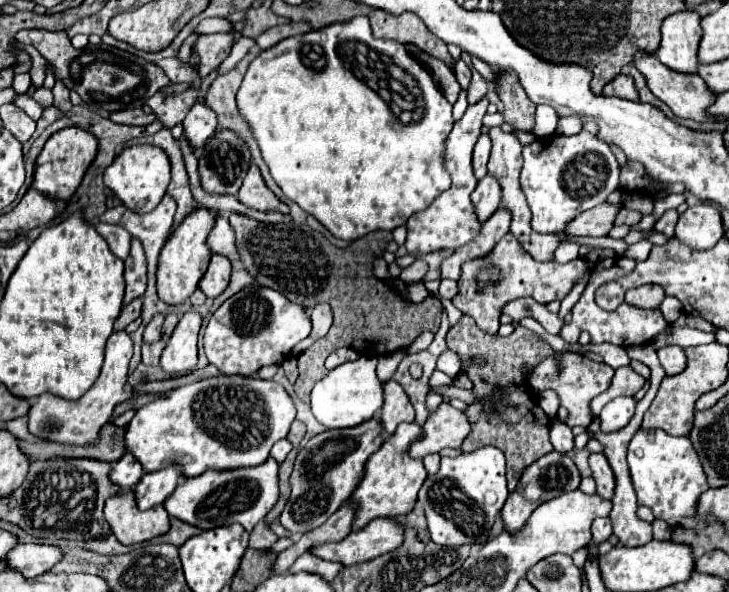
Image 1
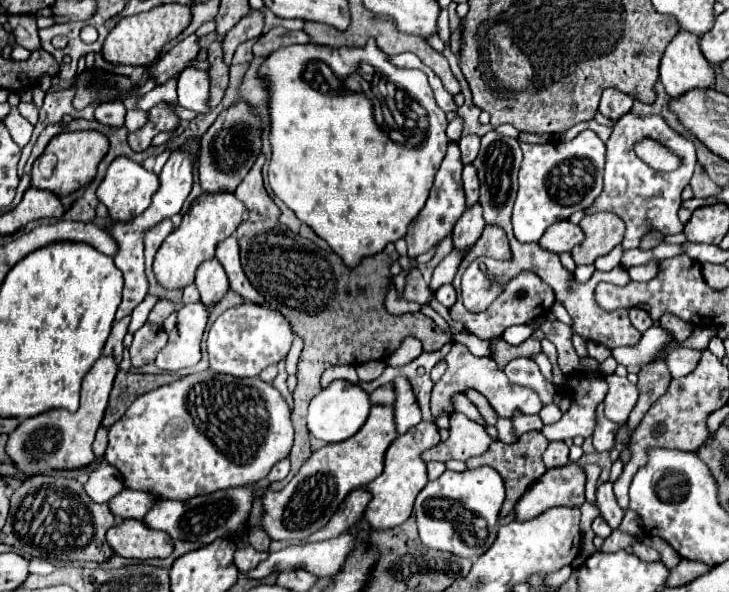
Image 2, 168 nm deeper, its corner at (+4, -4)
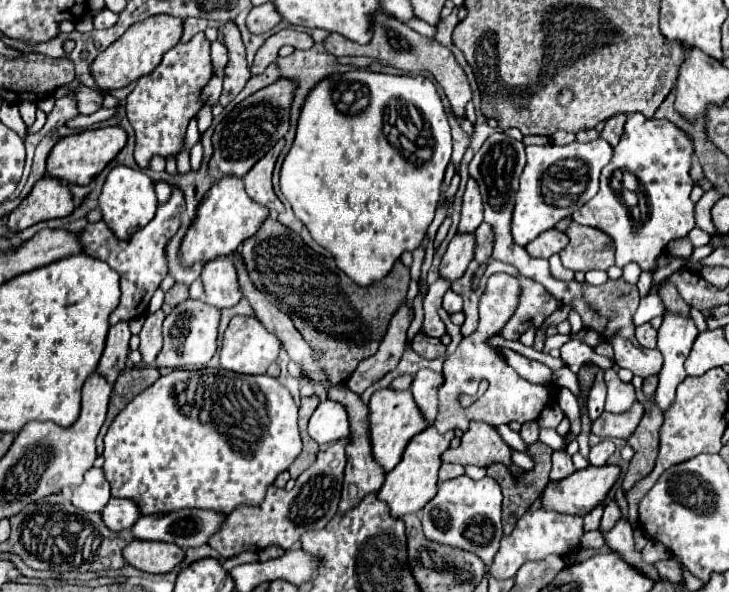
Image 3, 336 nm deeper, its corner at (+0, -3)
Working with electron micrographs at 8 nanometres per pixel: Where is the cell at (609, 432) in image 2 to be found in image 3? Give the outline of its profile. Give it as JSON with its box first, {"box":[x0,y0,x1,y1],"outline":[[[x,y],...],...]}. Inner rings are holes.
{"box":[588,439,614,467],"outline":[[[604,439],[604,441],[600,441],[598,445],[594,445],[594,447],[590,449],[588,463],[594,465],[594,467],[602,467],[602,465],[606,465],[606,461],[608,461],[608,457],[610,457],[612,453],[614,453],[614,443],[612,443],[610,439]]]}

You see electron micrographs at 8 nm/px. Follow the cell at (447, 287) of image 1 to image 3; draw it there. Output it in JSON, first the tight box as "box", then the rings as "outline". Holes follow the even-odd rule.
{"box":[442,289,462,315],"outline":[[[450,289],[450,291],[444,295],[444,303],[442,303],[442,307],[444,307],[444,311],[446,311],[448,315],[462,311],[462,301],[460,301],[460,295],[456,295],[456,293]]]}

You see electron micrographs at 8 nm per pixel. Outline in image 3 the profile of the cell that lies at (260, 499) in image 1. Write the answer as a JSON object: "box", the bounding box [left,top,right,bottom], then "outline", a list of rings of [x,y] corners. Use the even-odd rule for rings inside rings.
{"box":[132,509,224,549],"outline":[[[182,509],[166,515],[140,517],[132,527],[132,535],[140,541],[174,543],[182,549],[200,547],[220,529],[224,519],[224,515],[214,511]]]}

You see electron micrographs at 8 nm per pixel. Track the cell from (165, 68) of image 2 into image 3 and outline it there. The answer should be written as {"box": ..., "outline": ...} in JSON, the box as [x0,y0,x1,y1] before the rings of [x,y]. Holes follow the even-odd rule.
{"box":[126,33,212,169],"outline":[[[196,33],[188,43],[174,45],[152,73],[136,81],[134,91],[126,99],[126,113],[136,131],[134,159],[142,169],[148,169],[154,155],[168,159],[182,151],[186,127],[204,105],[200,95],[212,73],[210,41],[204,37],[204,33]]]}

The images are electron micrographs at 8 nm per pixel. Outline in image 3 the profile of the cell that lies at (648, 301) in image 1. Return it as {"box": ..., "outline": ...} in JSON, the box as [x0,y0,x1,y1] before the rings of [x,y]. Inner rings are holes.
{"box":[636,323,656,349],"outline":[[[644,323],[640,327],[636,327],[636,339],[642,347],[646,349],[656,349],[656,331],[652,329],[650,323]]]}

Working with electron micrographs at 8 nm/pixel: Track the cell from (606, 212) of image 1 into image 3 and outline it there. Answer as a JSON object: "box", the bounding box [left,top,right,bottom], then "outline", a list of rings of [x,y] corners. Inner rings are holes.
{"box":[524,229,568,259],"outline":[[[548,229],[536,237],[536,241],[530,241],[528,247],[524,247],[532,257],[544,257],[548,259],[554,253],[560,253],[568,245],[568,237],[558,229]]]}

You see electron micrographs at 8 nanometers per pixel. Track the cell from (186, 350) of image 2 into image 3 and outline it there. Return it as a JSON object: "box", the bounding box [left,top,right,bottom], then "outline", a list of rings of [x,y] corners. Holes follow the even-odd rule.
{"box":[156,299,220,367],"outline":[[[186,299],[184,303],[176,305],[170,315],[166,315],[162,325],[164,347],[156,357],[156,367],[182,367],[182,365],[206,365],[218,345],[218,323],[220,323],[220,309],[200,301],[200,299]]]}

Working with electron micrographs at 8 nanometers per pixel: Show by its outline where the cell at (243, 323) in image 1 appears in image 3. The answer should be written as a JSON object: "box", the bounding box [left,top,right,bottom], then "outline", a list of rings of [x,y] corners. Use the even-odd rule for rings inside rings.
{"box":[220,315,280,375],"outline":[[[238,315],[230,321],[224,337],[222,337],[222,349],[220,349],[220,363],[228,371],[246,373],[246,375],[262,375],[278,359],[280,341],[264,329],[264,325],[256,317],[244,317]]]}

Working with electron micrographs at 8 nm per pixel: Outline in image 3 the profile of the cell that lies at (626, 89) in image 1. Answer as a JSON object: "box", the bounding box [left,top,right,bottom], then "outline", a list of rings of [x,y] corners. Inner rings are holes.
{"box":[600,115,626,147],"outline":[[[618,115],[618,117],[608,119],[608,121],[606,121],[606,127],[604,127],[602,133],[600,133],[600,137],[606,139],[612,147],[616,147],[618,141],[620,141],[620,135],[622,135],[622,127],[624,127],[624,123],[626,123],[626,117],[624,117],[624,115]]]}

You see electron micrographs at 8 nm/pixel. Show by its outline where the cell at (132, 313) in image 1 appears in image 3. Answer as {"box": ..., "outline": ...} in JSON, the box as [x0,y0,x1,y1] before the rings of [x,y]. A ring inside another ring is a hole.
{"box":[96,323,130,385],"outline":[[[116,323],[114,327],[110,327],[106,349],[96,369],[98,375],[102,375],[110,385],[116,381],[116,377],[124,369],[124,361],[128,355],[128,341],[130,341],[128,323]]]}

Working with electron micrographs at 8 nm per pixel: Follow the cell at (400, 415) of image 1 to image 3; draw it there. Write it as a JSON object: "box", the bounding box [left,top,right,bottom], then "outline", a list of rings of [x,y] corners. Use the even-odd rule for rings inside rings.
{"box":[412,369,444,425],"outline":[[[420,369],[414,375],[414,383],[412,383],[412,395],[418,403],[418,407],[422,409],[426,421],[432,425],[438,413],[438,389],[444,383],[444,377],[432,369]]]}

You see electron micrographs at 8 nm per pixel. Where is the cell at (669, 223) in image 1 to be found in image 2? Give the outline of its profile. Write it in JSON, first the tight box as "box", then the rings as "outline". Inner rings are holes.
{"box":[588,114,696,251],"outline":[[[624,114],[614,126],[610,140],[606,142],[606,172],[604,172],[604,190],[594,200],[588,214],[594,212],[616,212],[626,222],[626,236],[622,240],[624,251],[640,247],[640,240],[648,228],[656,228],[662,234],[678,234],[682,232],[682,222],[678,220],[678,208],[682,204],[682,190],[688,186],[692,172],[696,166],[694,144],[688,138],[676,134],[660,116],[634,116]],[[642,138],[652,138],[670,148],[674,154],[682,158],[682,166],[674,172],[656,172],[634,154],[634,144]]]}

